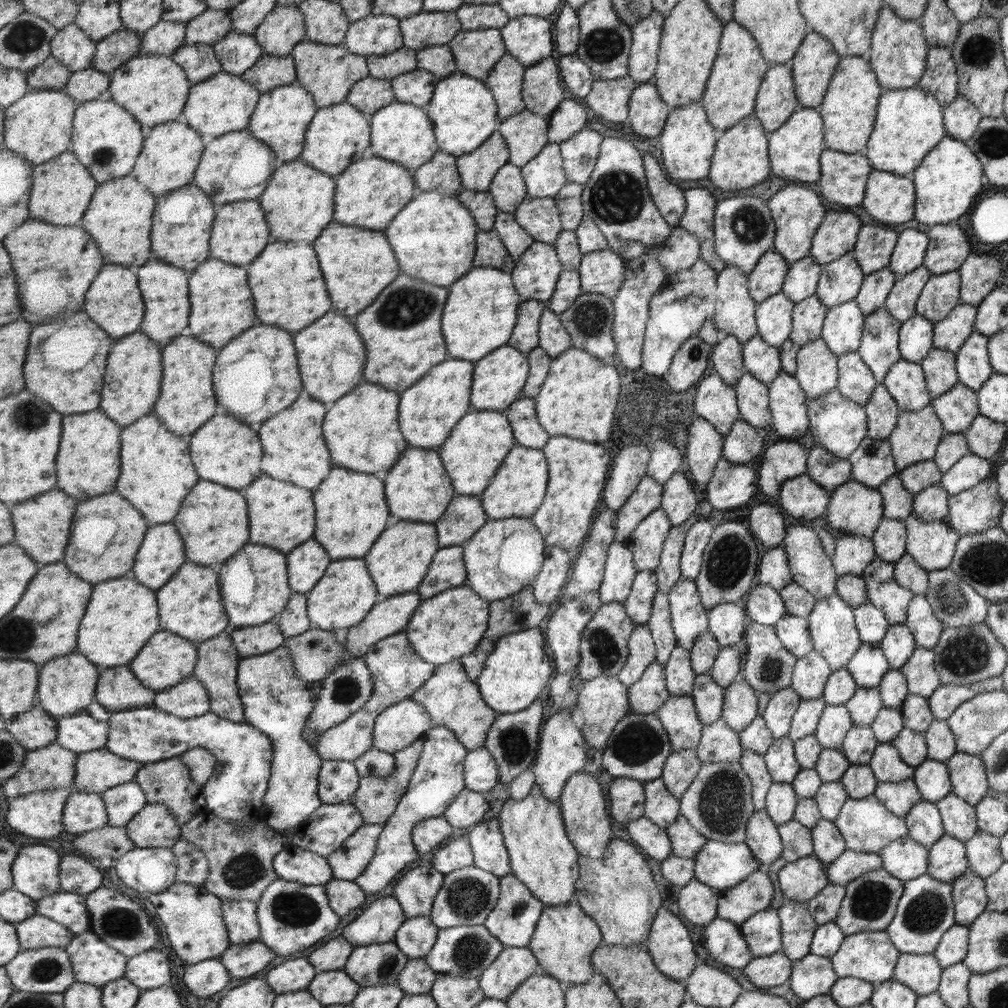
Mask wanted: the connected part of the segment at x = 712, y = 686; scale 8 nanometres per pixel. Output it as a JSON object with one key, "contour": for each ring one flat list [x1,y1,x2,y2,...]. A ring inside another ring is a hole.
{"contour":[[711,672,697,676,692,697,696,703,699,718,705,725,717,722,723,716,724,689,715,682]]}

